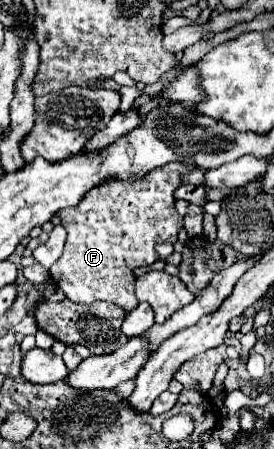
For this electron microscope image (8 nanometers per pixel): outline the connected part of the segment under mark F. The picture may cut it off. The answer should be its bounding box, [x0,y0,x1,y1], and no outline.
[49,165,195,311]

